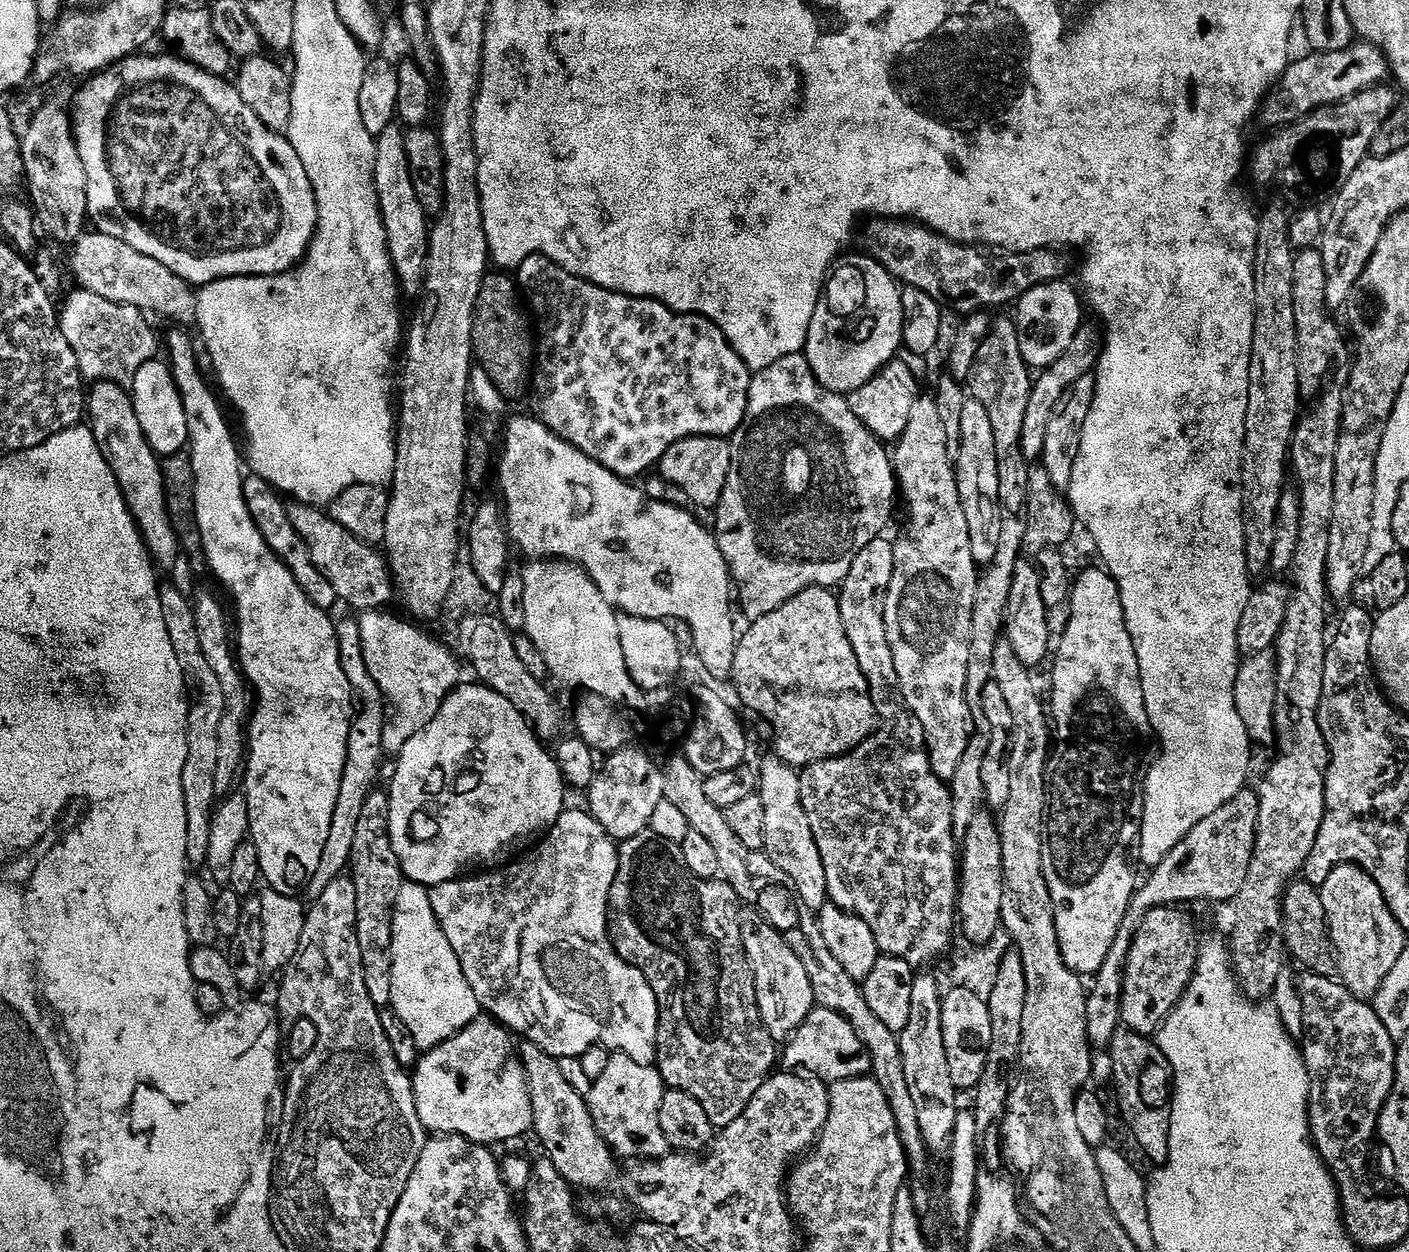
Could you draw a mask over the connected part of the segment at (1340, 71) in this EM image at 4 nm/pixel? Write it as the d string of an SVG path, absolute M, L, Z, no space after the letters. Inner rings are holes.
M1354 42L1346 50L1337 52L1312 52L1301 60L1293 59L1284 69L1283 76L1268 90L1263 104L1258 109L1258 120L1268 130L1287 128L1304 120L1311 112L1340 104L1365 92L1368 88L1383 85L1389 79L1388 59L1372 44ZM1385 79L1385 80L1384 80Z

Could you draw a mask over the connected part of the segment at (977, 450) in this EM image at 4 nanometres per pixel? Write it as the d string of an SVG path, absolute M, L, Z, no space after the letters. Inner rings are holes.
M968 398L962 406L962 438L960 448L954 453L954 467L958 494L962 502L962 510L966 510L966 526L970 530L970 550L974 554L977 565L987 566L998 552L998 534L1000 533L1000 499L998 498L998 454L994 450L994 429L986 414L986 406L982 402Z

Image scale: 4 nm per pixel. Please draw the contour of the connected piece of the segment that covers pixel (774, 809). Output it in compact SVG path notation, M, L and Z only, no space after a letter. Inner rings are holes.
M769 758L760 768L758 776L758 794L762 798L762 806L766 806L766 842L764 851L775 864L794 882L796 893L802 898L807 908L818 910L828 900L828 883L826 870L822 866L822 858L818 854L818 842L814 842L814 830L810 830L810 822L806 818L806 810L802 806L800 797L800 777L797 769L790 764L783 764L780 760Z

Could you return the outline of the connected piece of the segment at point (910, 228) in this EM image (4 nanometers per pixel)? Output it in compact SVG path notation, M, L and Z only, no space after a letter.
M872 218L863 225L863 228L864 244L868 247L865 248L867 255L878 261L901 285L925 291L934 302L940 304L941 309L949 313L952 311L960 312L959 314L971 314L1000 308L1003 304L1015 305L1027 292L1034 290L1034 286L1064 280L1067 277L1068 267L1072 264L1067 251L1055 248L1043 248L1033 252L993 254L980 246L958 244L955 240L947 240L939 232L933 232L932 229L925 228L924 225L907 218Z

